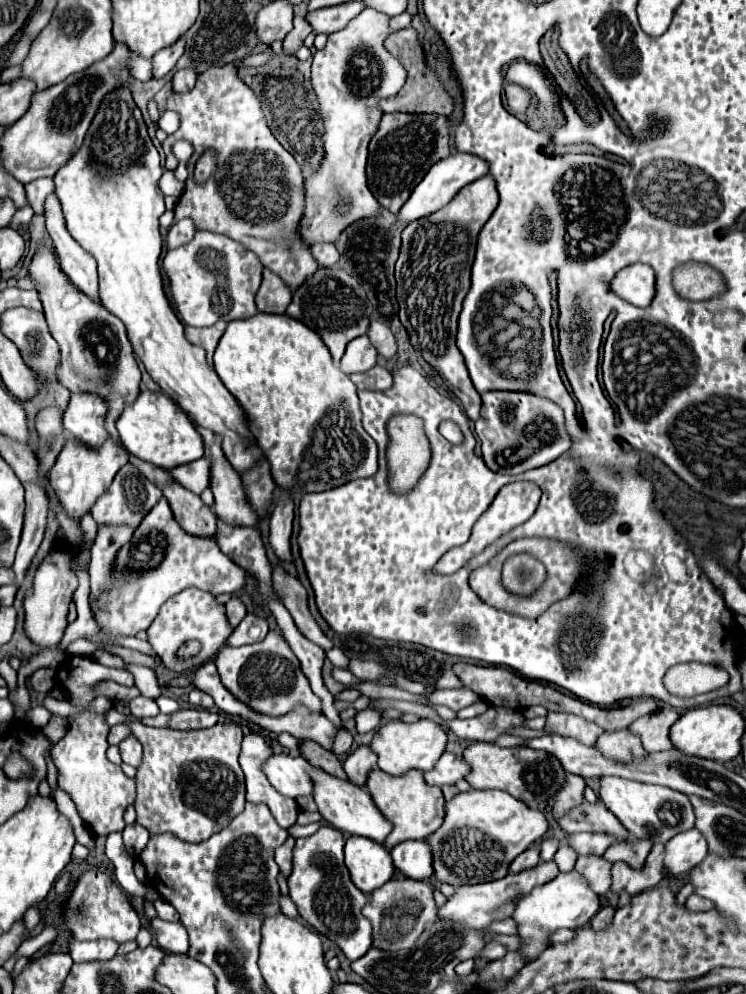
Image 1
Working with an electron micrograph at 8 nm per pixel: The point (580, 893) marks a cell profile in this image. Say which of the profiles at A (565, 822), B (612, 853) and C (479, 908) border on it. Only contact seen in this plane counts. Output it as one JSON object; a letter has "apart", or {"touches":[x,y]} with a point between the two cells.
{"A":"apart","B":"apart","C":{"touches":[531,891]}}

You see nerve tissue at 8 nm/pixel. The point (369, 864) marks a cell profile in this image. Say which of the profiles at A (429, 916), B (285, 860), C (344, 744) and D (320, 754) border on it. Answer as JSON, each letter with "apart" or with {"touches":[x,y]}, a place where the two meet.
{"A":{"touches":[383,884]},"B":"apart","C":"apart","D":"apart"}

